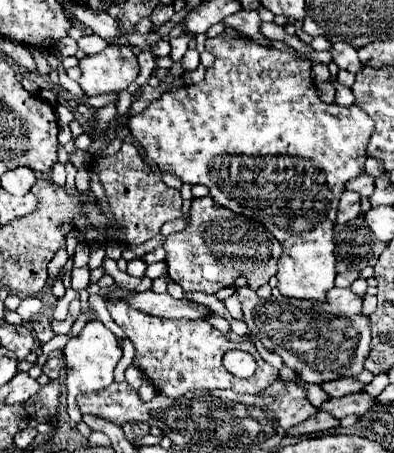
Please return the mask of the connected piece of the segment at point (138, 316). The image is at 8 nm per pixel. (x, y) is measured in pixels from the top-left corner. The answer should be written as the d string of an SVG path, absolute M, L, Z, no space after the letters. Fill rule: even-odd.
M112 297L106 299L110 317L124 329L128 339L134 343L136 359L134 365L144 371L152 381L156 391L166 393L168 397L182 397L186 391L196 389L234 389L242 393L262 393L278 379L278 369L268 365L252 343L234 343L228 341L224 333L214 329L208 321L186 321L186 319L162 319L142 313L140 309L128 305L126 301ZM228 349L248 351L256 359L256 373L250 379L240 379L228 373L222 365L222 355Z

